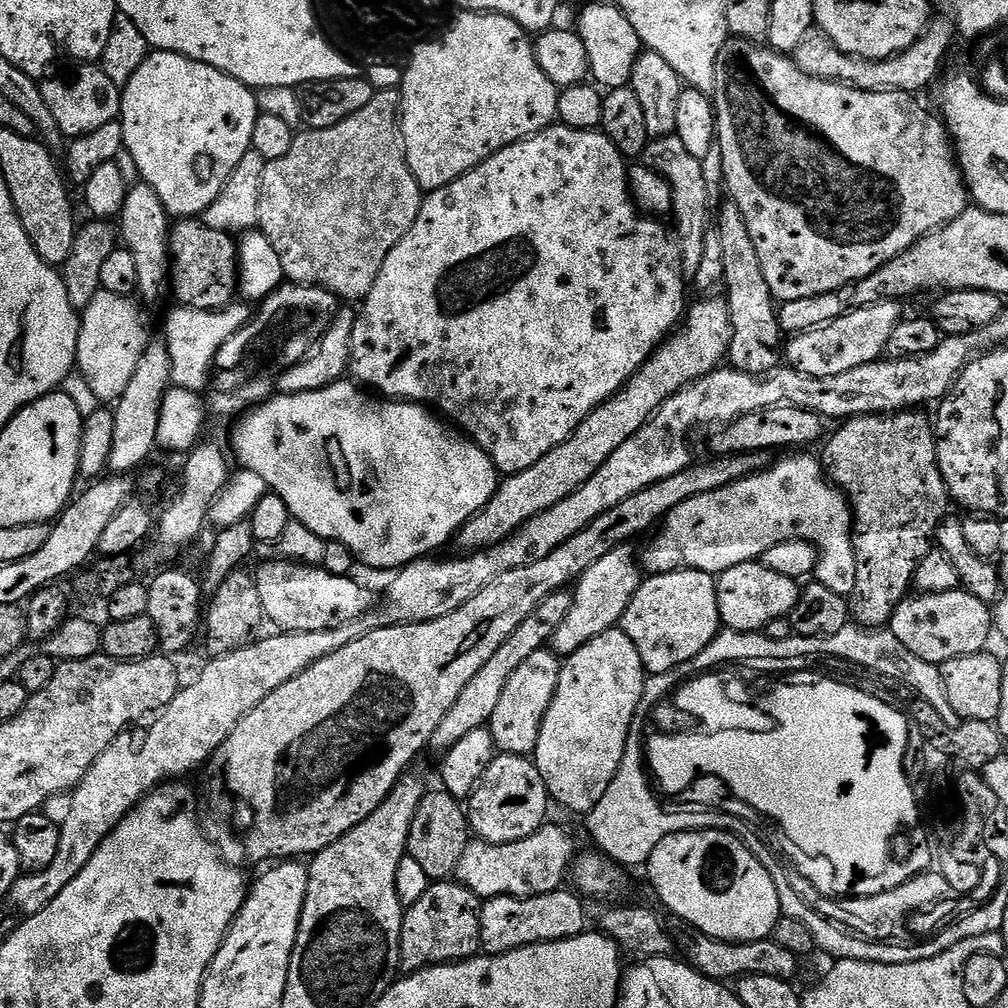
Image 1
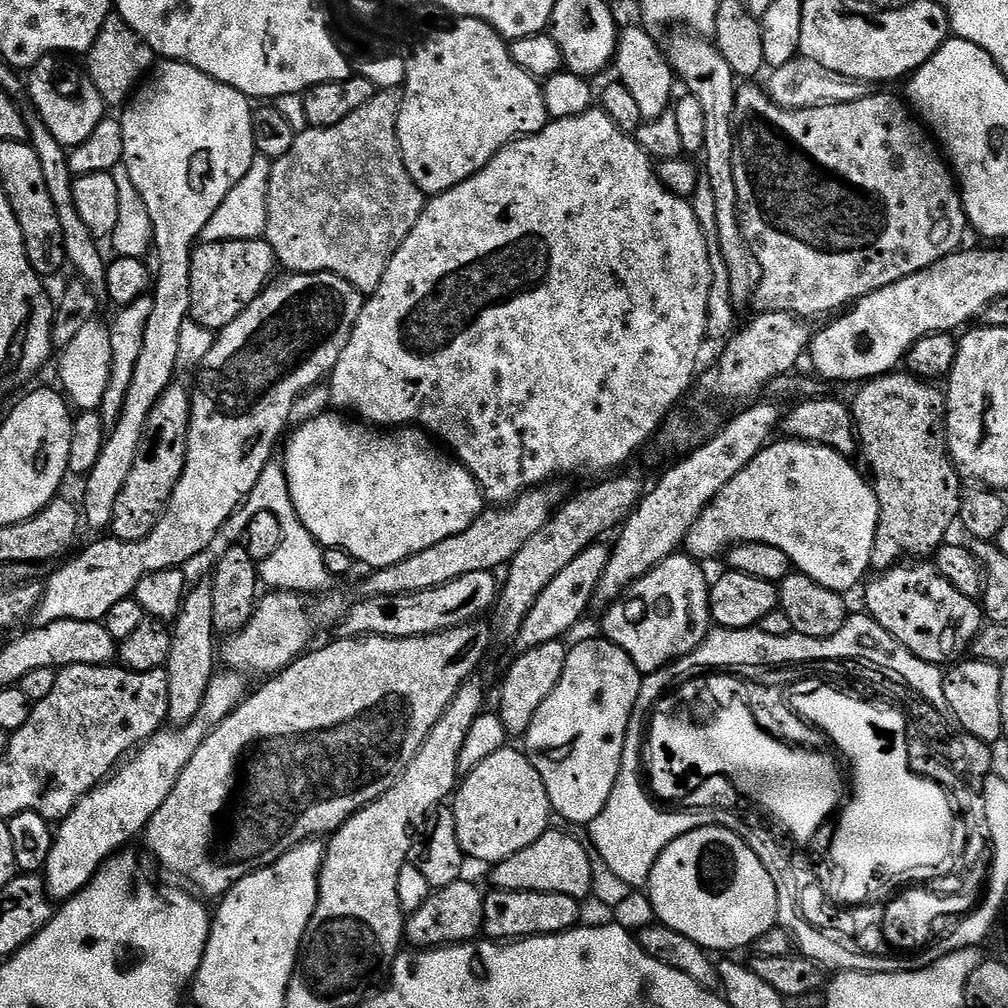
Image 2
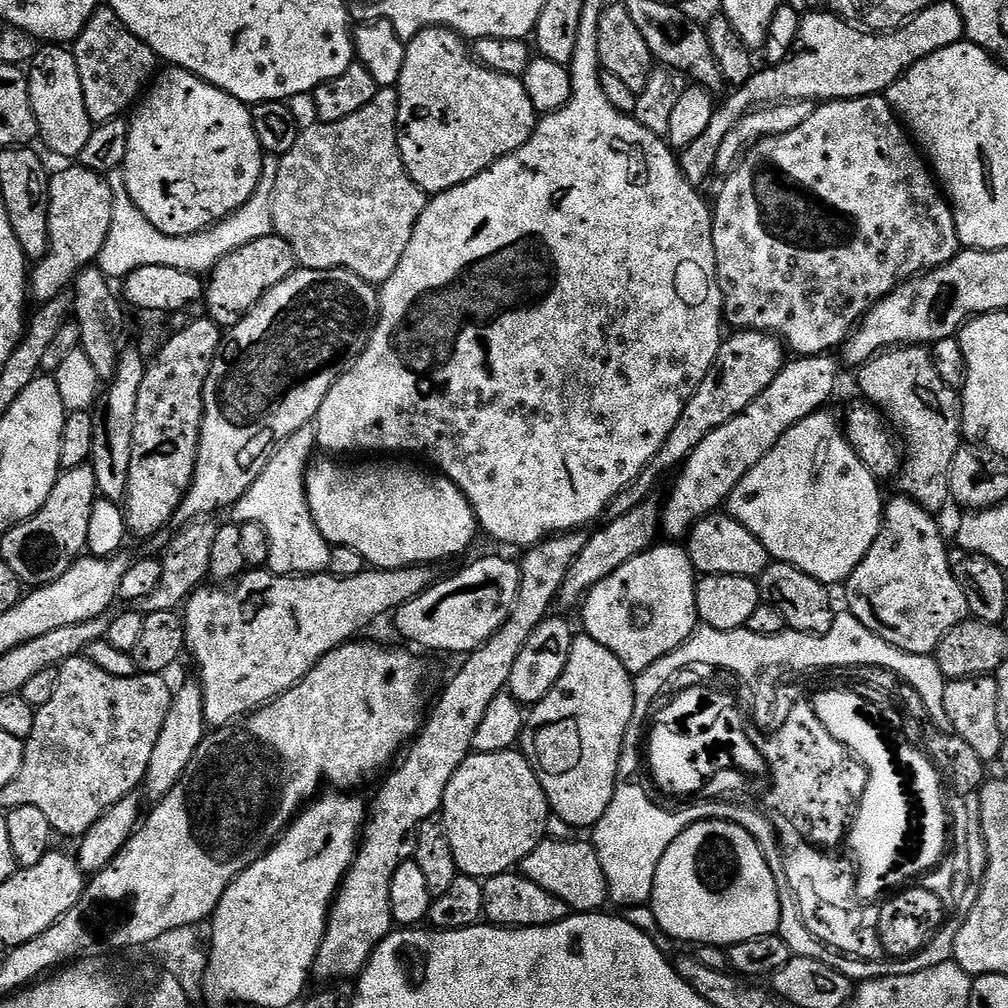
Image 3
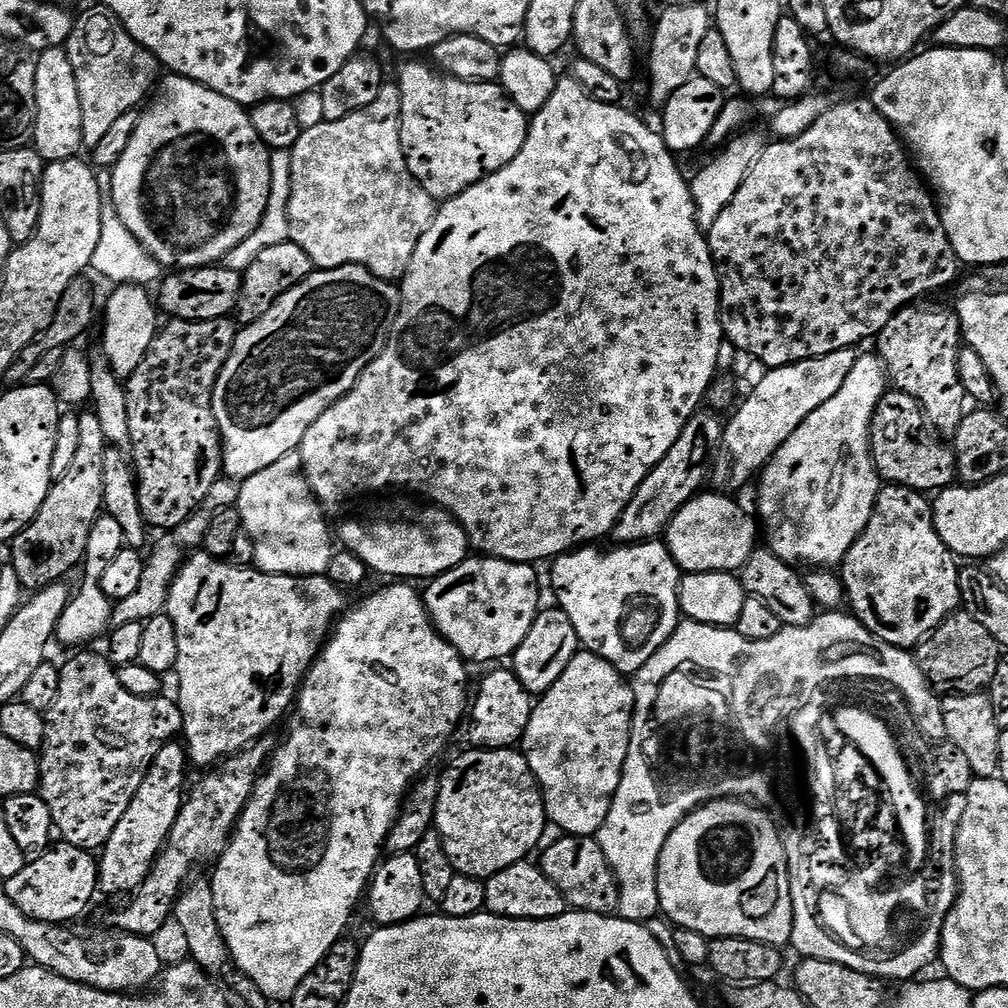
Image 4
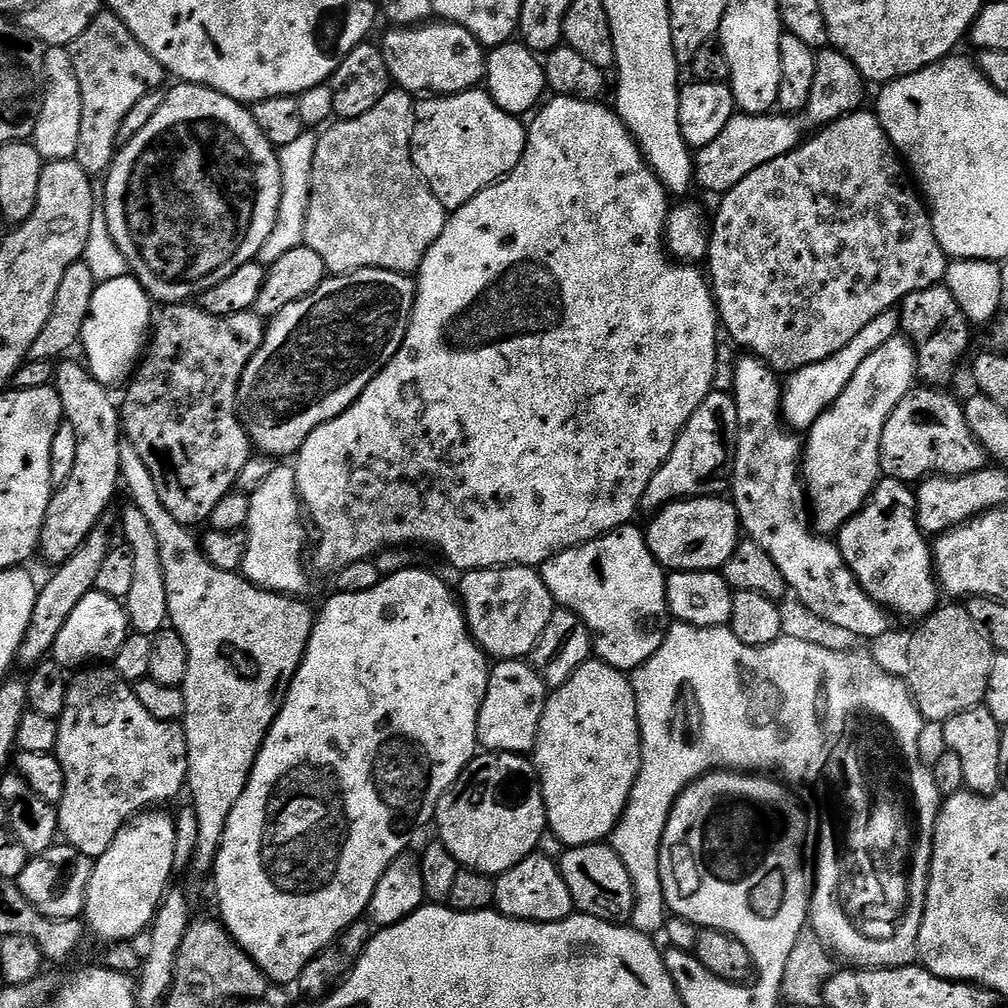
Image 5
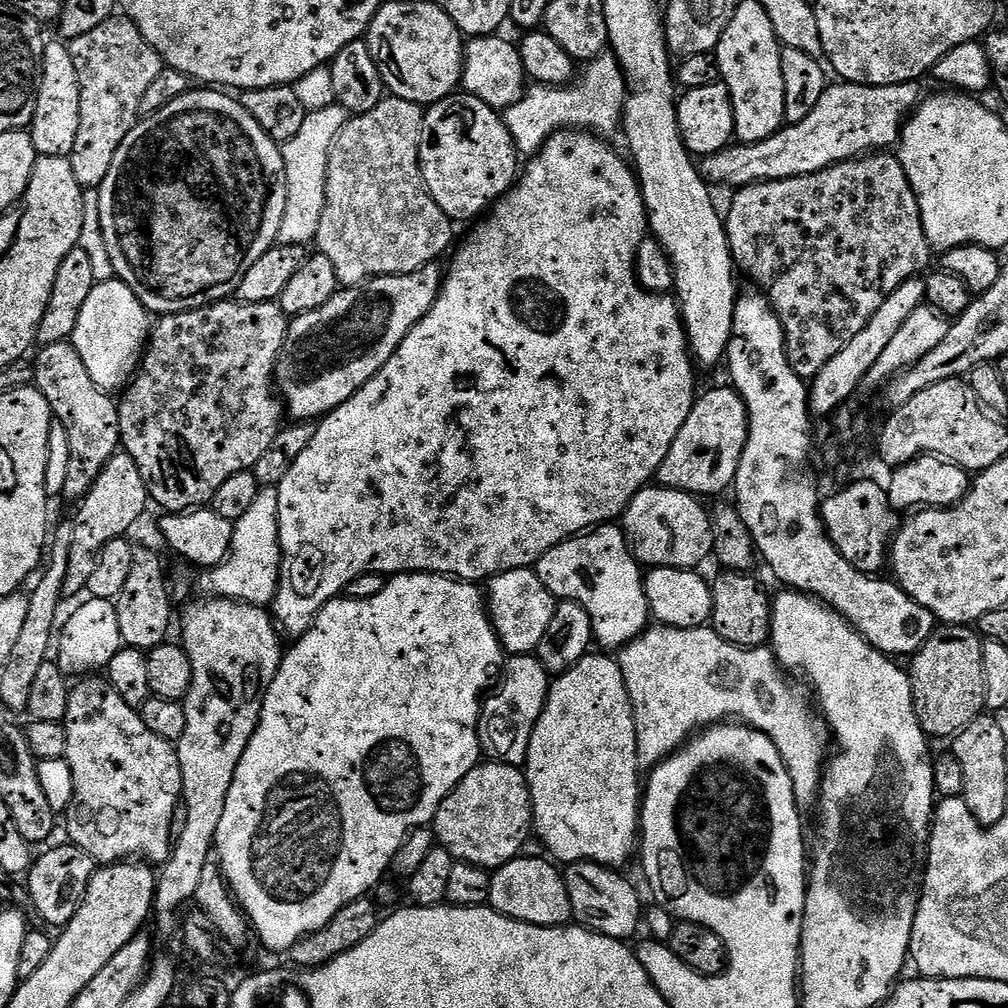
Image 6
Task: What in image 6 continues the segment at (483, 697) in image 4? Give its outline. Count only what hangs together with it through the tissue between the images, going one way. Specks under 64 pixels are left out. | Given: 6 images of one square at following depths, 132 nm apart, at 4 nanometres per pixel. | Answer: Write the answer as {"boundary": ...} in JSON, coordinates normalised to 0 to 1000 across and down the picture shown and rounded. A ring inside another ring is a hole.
{"boundary":[[[505,650],[495,679],[492,691],[489,694],[481,693],[478,698],[478,746],[485,755],[520,760],[524,757],[524,741],[530,728],[530,720],[534,720],[534,712],[544,695],[546,668],[531,650]]]}

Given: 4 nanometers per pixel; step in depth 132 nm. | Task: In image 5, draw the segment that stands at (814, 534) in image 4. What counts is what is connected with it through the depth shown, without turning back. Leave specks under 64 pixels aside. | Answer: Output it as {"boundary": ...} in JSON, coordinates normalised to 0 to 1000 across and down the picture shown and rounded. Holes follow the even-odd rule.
{"boundary":[[[896,331],[883,335],[883,339],[878,339],[873,346],[867,347],[867,351],[863,351],[863,355],[859,355],[855,363],[851,363],[847,375],[843,375],[843,383],[839,383],[833,394],[810,416],[808,423],[801,426],[800,436],[796,440],[796,475],[805,507],[808,509],[808,523],[811,528],[832,529],[835,521],[844,512],[855,507],[861,499],[865,487],[875,475],[873,439],[879,415],[883,415],[887,403],[891,403],[898,391],[905,388],[910,377],[909,347],[904,337]]]}

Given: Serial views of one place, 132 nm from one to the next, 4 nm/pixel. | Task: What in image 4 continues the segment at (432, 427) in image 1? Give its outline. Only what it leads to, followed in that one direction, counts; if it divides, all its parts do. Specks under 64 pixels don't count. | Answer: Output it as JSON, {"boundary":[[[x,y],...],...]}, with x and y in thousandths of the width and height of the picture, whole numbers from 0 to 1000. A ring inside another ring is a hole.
{"boundary":[[[421,502],[425,504],[397,504],[394,506],[390,512],[385,512],[382,516],[369,516],[364,520],[361,516],[345,516],[341,521],[338,522],[337,528],[335,524],[335,536],[337,536],[342,545],[351,549],[355,554],[359,554],[359,558],[363,563],[365,563],[366,568],[372,569],[373,567],[377,571],[389,571],[385,573],[392,573],[397,577],[414,577],[413,575],[421,575],[420,577],[428,577],[433,574],[433,572],[442,569],[446,565],[450,565],[450,562],[454,562],[460,556],[465,555],[466,552],[466,541],[464,538],[464,531],[462,526],[456,519],[454,519],[446,509],[441,508],[438,504],[434,504],[432,502]]]}

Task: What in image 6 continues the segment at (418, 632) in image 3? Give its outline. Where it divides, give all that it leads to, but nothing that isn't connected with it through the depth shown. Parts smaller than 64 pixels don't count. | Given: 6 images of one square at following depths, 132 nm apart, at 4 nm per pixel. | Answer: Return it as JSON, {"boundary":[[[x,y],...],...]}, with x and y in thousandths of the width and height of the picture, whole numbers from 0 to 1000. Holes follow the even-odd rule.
{"boundary":[[[511,563],[496,567],[483,576],[482,598],[501,648],[523,651],[531,648],[534,637],[538,637],[538,629],[542,629],[546,613],[550,613],[554,596],[528,563]]]}

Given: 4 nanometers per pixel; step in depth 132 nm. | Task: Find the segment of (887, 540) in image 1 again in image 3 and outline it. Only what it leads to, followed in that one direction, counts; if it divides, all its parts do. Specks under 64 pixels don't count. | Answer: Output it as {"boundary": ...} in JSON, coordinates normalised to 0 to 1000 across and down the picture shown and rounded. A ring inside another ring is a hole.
{"boundary":[[[890,343],[871,349],[867,355],[852,362],[850,369],[853,369],[849,373],[849,381],[853,384],[852,392],[861,397],[868,405],[872,405],[883,418],[884,424],[891,427],[895,434],[899,451],[896,453],[895,463],[891,469],[892,487],[911,497],[922,508],[932,509],[932,504],[937,499],[941,499],[942,462],[946,458],[946,450],[950,450],[950,446],[954,442],[952,389],[938,383],[938,379],[935,379],[935,374],[931,372],[931,366],[927,364],[924,348],[917,343]]]}

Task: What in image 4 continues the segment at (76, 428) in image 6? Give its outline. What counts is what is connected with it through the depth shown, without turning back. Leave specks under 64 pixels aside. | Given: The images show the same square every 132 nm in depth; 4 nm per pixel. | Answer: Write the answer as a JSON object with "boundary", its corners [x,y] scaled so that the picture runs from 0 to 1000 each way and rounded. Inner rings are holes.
{"boundary":[[[83,408],[78,410],[77,447],[69,466],[65,466],[65,470],[53,479],[36,513],[10,538],[10,561],[18,569],[18,576],[24,585],[39,585],[59,579],[70,563],[78,564],[85,550],[89,525],[103,508],[101,458],[105,455],[105,446],[109,441],[101,431],[101,421],[97,419],[94,409]]]}

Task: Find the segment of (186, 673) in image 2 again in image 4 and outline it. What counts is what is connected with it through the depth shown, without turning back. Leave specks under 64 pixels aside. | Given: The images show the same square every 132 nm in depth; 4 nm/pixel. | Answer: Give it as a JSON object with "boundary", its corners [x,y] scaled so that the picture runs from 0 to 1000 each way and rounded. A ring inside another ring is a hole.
{"boundary":[[[182,737],[163,738],[161,744],[157,744],[149,764],[141,772],[141,780],[137,780],[137,788],[133,788],[125,808],[117,812],[117,819],[113,819],[109,831],[98,846],[97,881],[102,888],[103,885],[107,889],[119,889],[122,885],[131,887],[143,878],[155,852],[167,836],[167,828],[171,826],[173,815],[183,799],[185,779],[188,777],[187,762],[188,755]]]}

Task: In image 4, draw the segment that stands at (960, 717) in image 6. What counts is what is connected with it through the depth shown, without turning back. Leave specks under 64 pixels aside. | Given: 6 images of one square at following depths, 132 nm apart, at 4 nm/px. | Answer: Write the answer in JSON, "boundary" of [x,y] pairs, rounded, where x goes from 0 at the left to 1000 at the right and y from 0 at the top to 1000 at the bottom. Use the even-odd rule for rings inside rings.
{"boundary":[[[949,605],[925,626],[925,630],[908,644],[907,650],[915,669],[919,669],[930,688],[953,690],[979,684],[986,673],[986,665],[990,665],[994,644],[970,613]]]}

